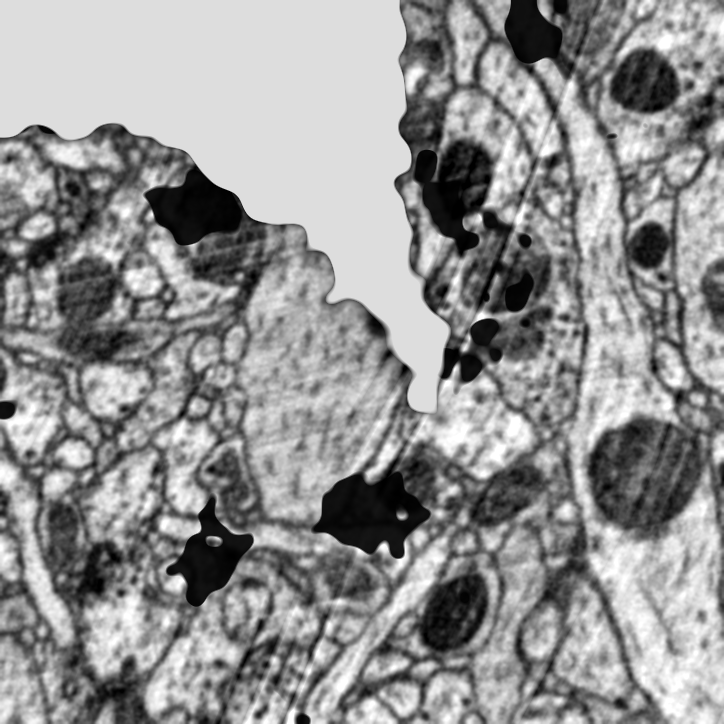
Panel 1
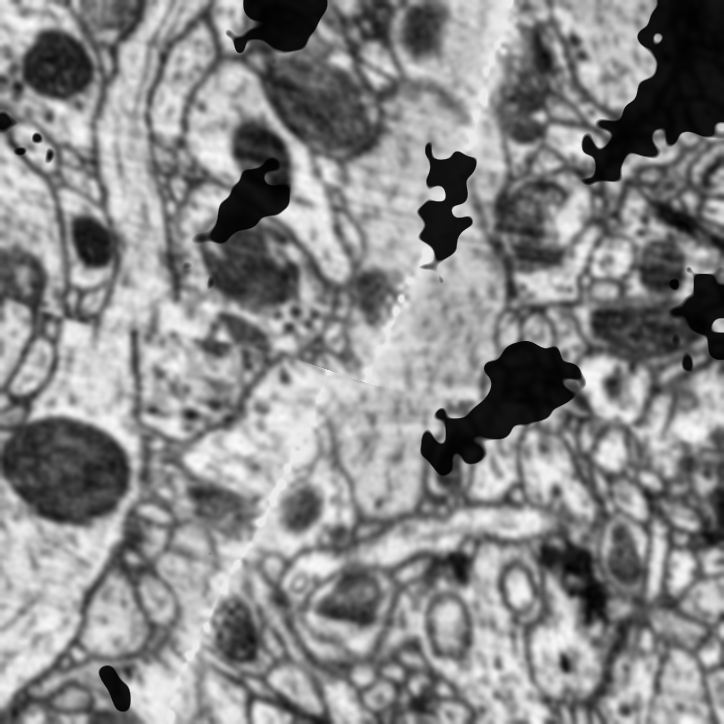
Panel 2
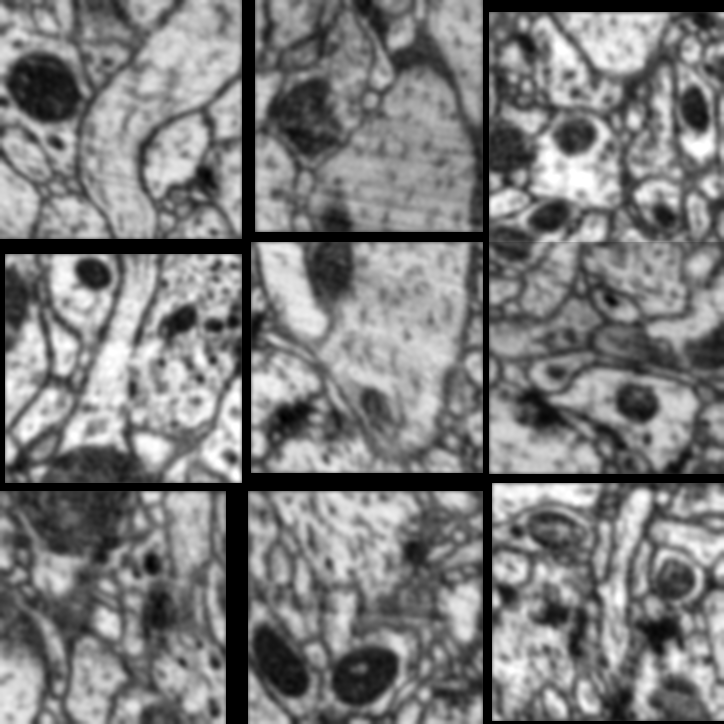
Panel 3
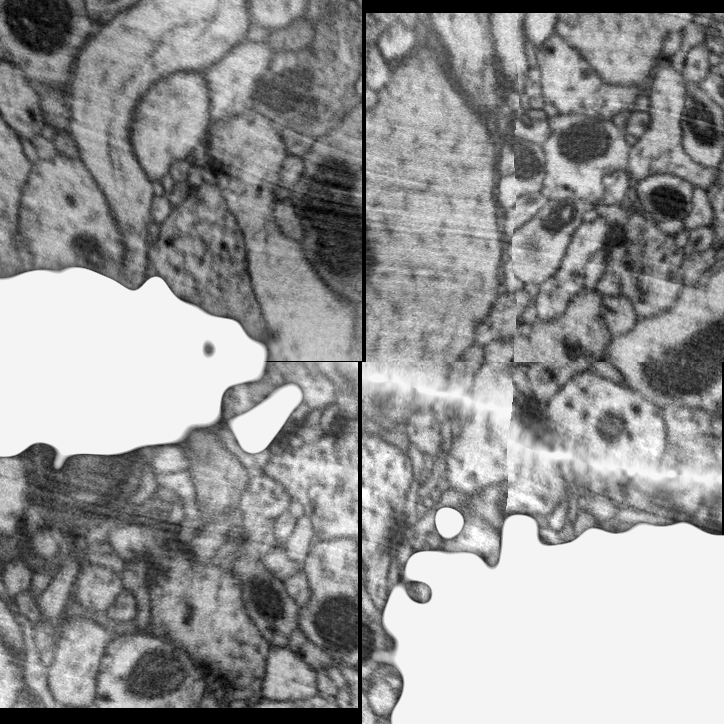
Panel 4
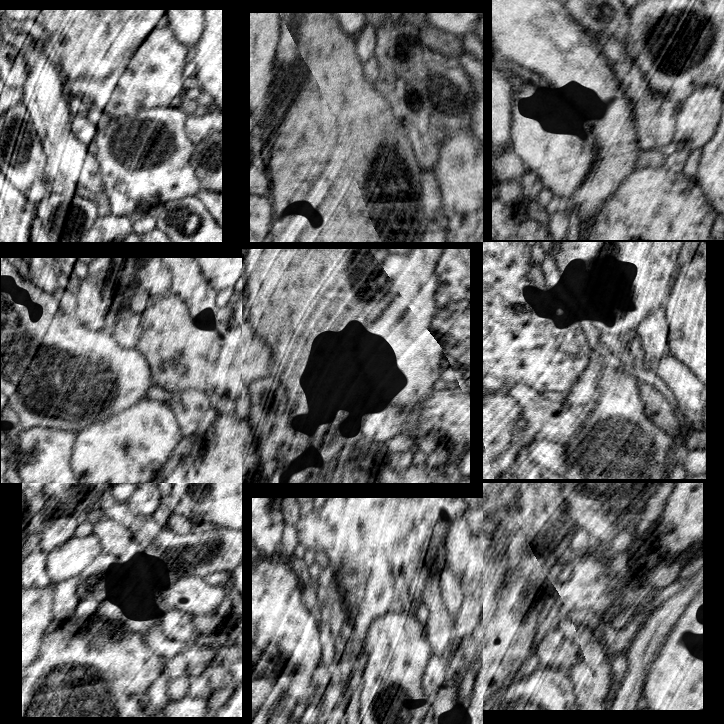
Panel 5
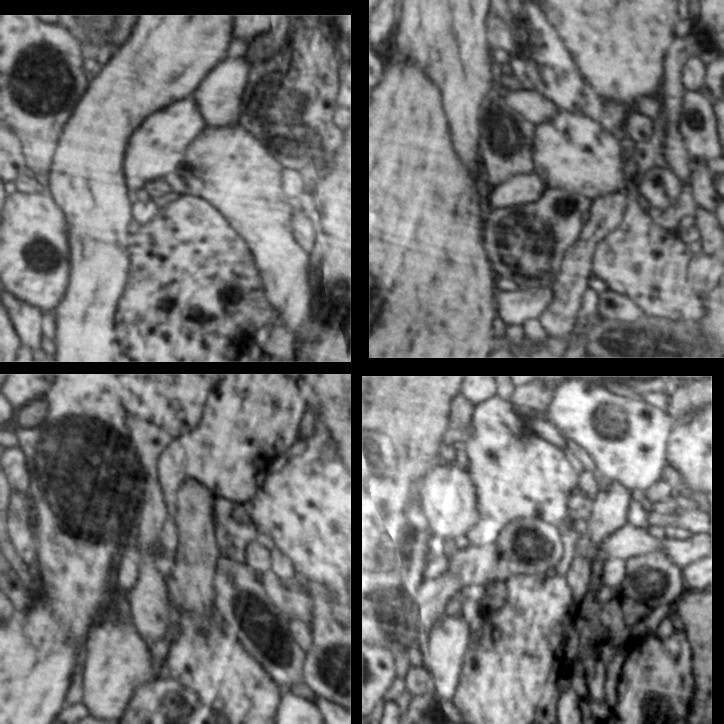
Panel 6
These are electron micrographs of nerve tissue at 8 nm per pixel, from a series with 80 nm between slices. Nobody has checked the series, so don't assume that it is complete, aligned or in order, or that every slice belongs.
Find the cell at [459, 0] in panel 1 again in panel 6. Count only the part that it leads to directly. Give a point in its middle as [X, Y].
[217, 98]

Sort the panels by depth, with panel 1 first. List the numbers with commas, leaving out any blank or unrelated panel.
1, 2, 6, 3, 4, 5

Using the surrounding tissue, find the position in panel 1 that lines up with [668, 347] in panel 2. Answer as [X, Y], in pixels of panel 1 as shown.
[67, 358]

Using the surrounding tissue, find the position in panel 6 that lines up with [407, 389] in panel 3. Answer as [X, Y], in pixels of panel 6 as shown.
[403, 418]

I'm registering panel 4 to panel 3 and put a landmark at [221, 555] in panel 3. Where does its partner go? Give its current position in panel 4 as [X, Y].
[246, 518]

